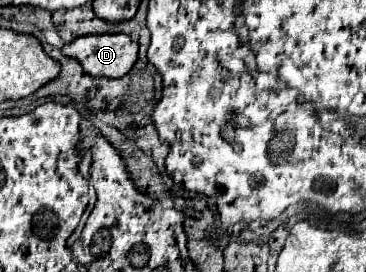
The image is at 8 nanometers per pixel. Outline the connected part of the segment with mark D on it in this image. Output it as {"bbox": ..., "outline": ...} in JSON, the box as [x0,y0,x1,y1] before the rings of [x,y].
{"bbox":[61,34,137,78],"outline":[[[93,34],[65,44],[61,52],[77,58],[89,76],[121,78],[135,64],[137,48],[137,42],[125,34]]]}

